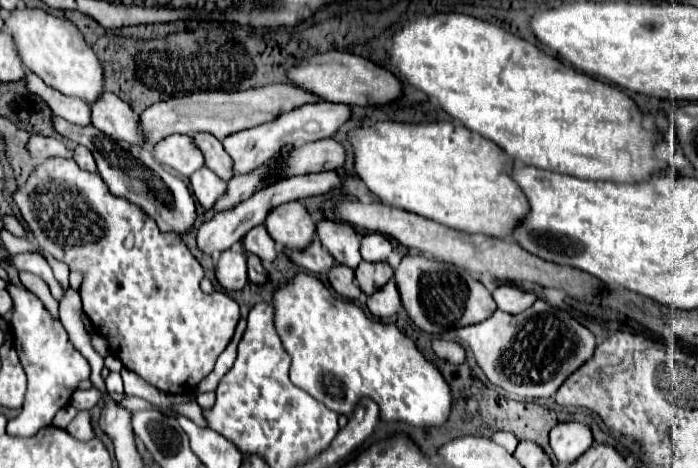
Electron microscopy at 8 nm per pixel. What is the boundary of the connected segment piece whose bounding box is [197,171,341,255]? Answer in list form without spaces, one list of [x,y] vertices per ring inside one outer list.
[[[325,171],[325,173],[311,173],[311,175],[299,175],[299,177],[287,177],[287,179],[279,179],[263,189],[259,189],[257,193],[253,193],[247,201],[241,201],[239,205],[225,209],[223,213],[215,213],[211,219],[207,219],[199,231],[197,231],[197,245],[201,251],[205,253],[217,253],[217,251],[225,251],[231,245],[235,245],[249,229],[253,229],[255,225],[265,223],[265,217],[269,215],[271,209],[289,203],[289,201],[297,201],[303,197],[311,197],[311,195],[323,195],[327,191],[331,191],[333,187],[339,187],[339,177],[335,171]]]

